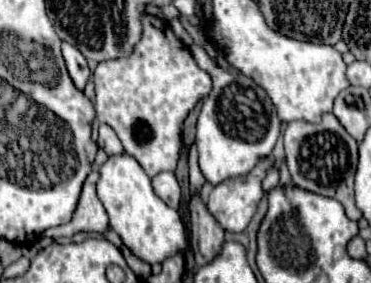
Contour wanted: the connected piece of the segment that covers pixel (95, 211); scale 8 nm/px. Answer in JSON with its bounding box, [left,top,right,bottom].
[43,165,109,237]

